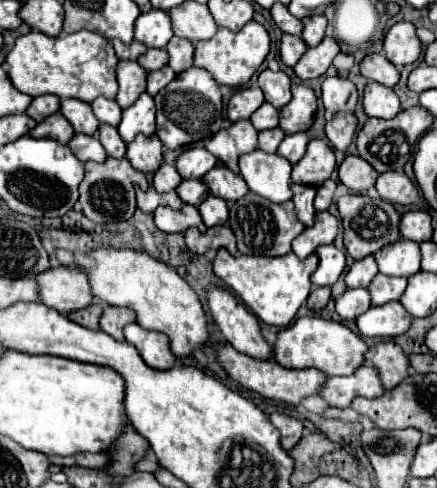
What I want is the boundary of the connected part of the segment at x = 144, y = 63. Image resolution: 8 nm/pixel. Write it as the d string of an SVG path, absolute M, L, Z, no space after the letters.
M148 48L146 54L142 54L142 58L138 58L138 64L142 68L146 68L148 72L162 68L164 64L168 64L168 52L164 48Z

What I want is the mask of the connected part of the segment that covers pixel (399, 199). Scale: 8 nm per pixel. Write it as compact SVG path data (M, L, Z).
M384 172L376 180L378 194L392 204L414 204L418 200L418 188L402 172Z

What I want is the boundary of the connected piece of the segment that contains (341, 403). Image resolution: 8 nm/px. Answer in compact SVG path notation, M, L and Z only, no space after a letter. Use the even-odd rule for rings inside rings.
M360 366L350 376L338 376L338 378L326 378L322 388L318 390L318 396L328 402L328 406L334 408L348 408L352 398L364 396L364 398L376 398L384 392L378 372L372 366Z

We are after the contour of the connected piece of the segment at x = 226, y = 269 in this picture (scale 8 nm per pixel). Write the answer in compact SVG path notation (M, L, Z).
M220 248L214 258L214 272L218 278L222 278L242 300L244 304L266 324L286 328L300 304L310 294L310 274L318 266L318 256L310 254L306 260L300 260L298 256L284 254L284 256L232 256L226 248Z

